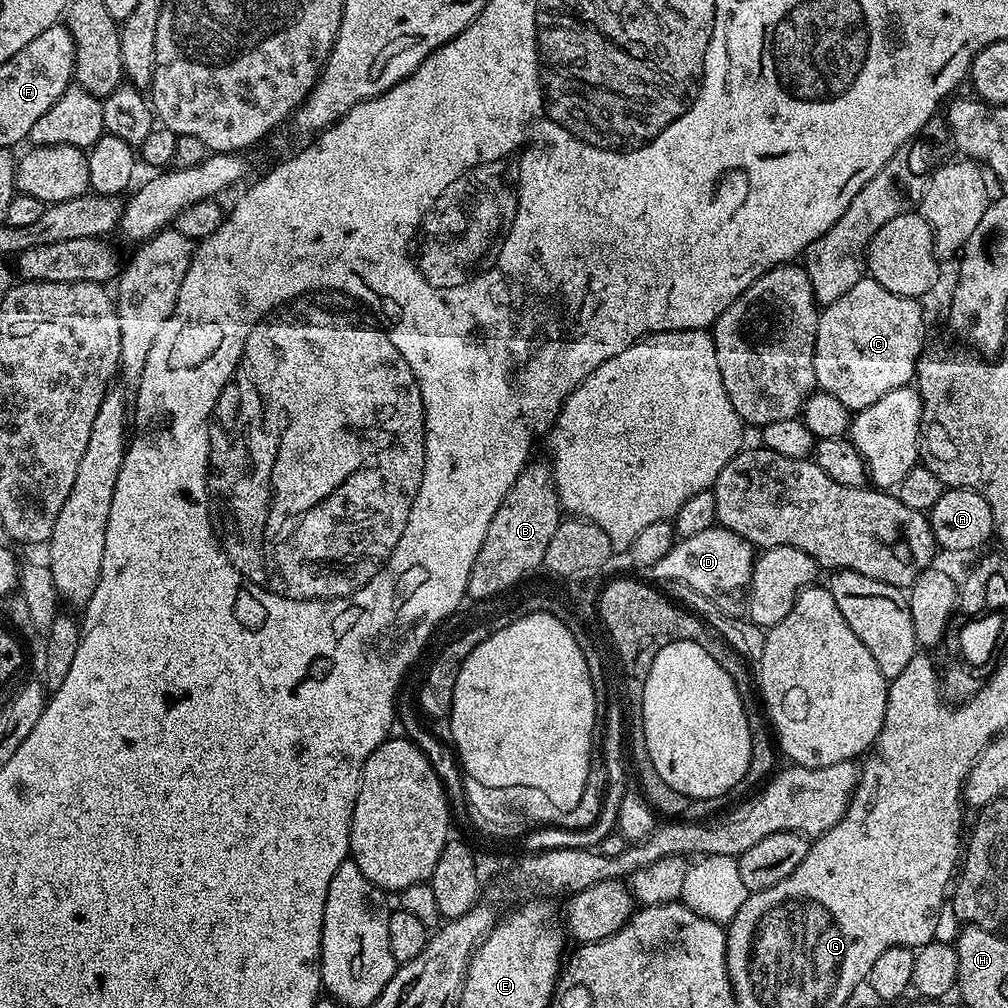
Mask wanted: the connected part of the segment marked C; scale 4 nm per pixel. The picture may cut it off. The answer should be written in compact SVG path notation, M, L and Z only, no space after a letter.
M871 278L860 280L854 286L850 286L850 290L846 290L846 294L842 294L842 298L838 298L838 302L827 305L820 313L818 334L814 346L814 374L816 375L817 389L826 394L834 394L834 398L838 398L838 402L842 402L842 406L846 406L849 413L852 414L861 412L866 406L874 406L874 402L878 402L878 398L882 398L882 394L890 394L890 390L898 390L913 383L916 374L916 363L920 361L920 353L925 351L926 348L924 333L926 333L926 327L919 299L894 294L890 290L886 290L886 286L882 286L878 281Z

